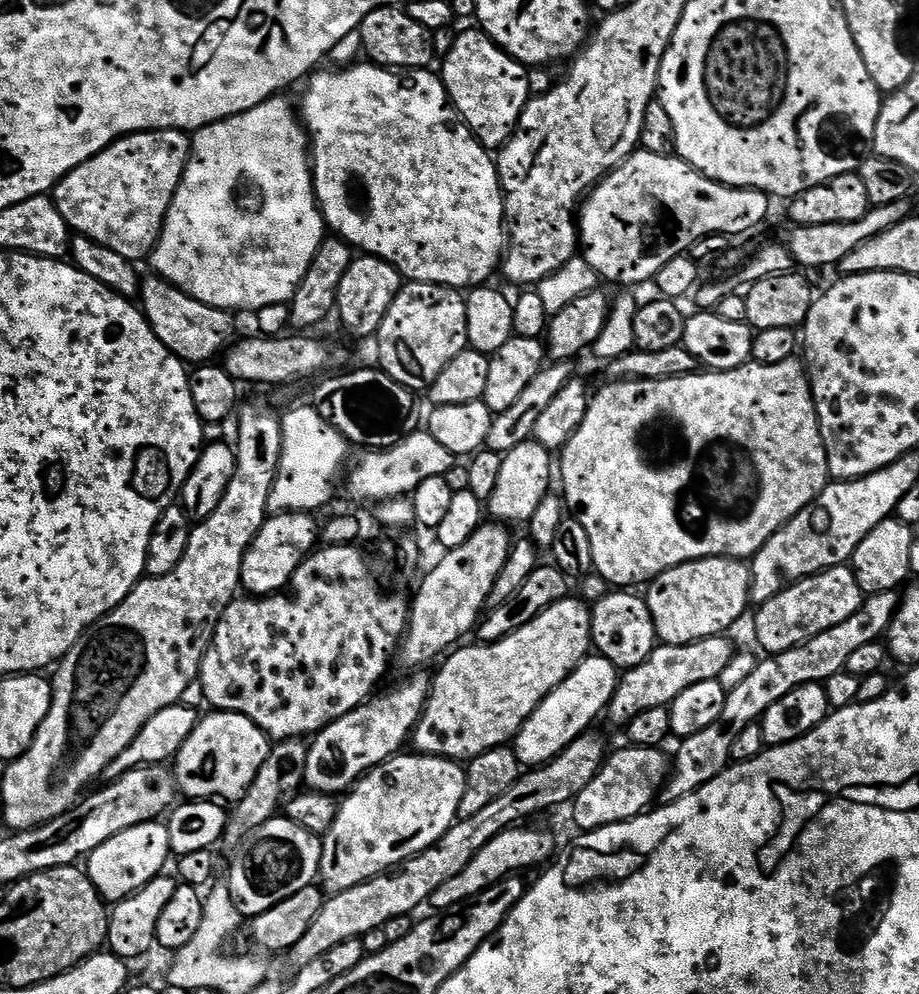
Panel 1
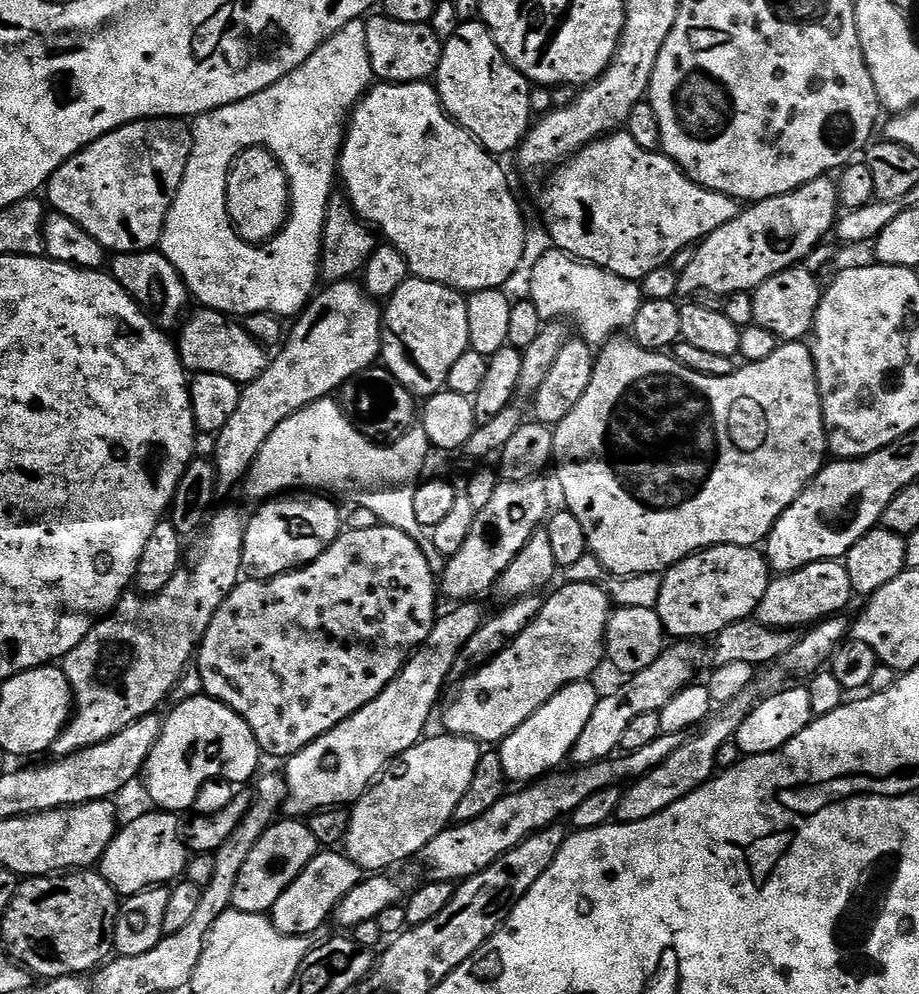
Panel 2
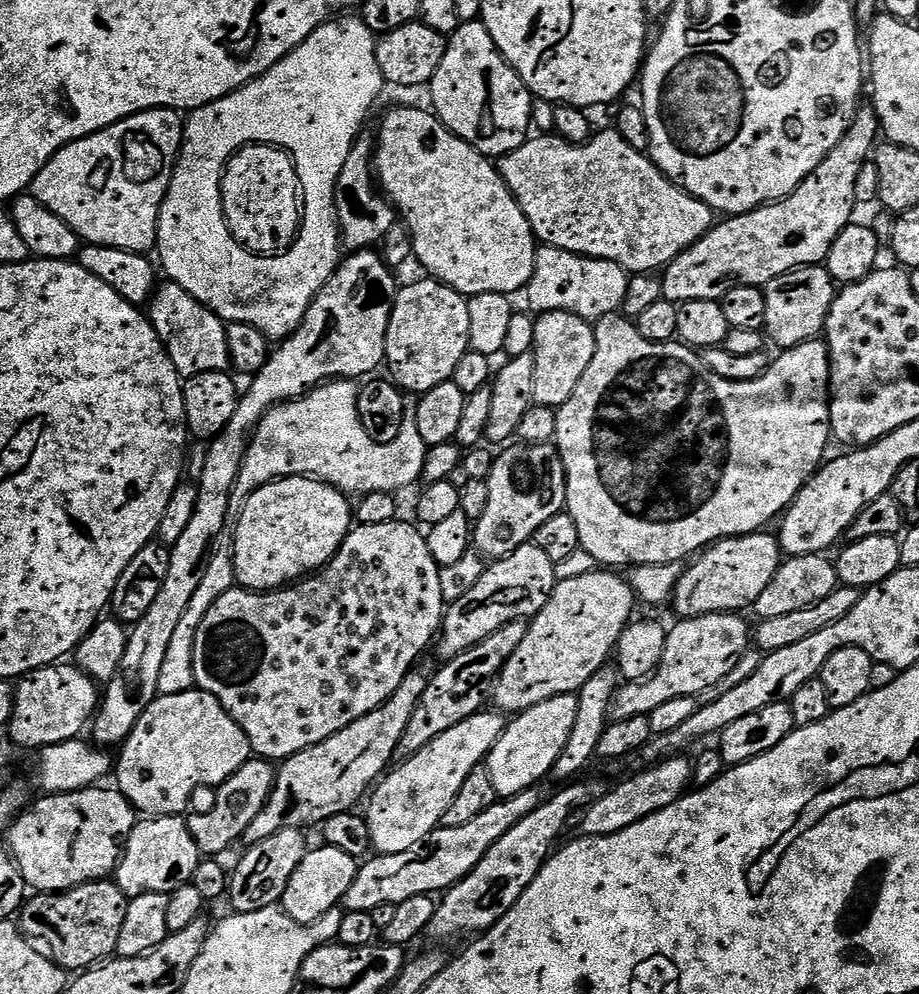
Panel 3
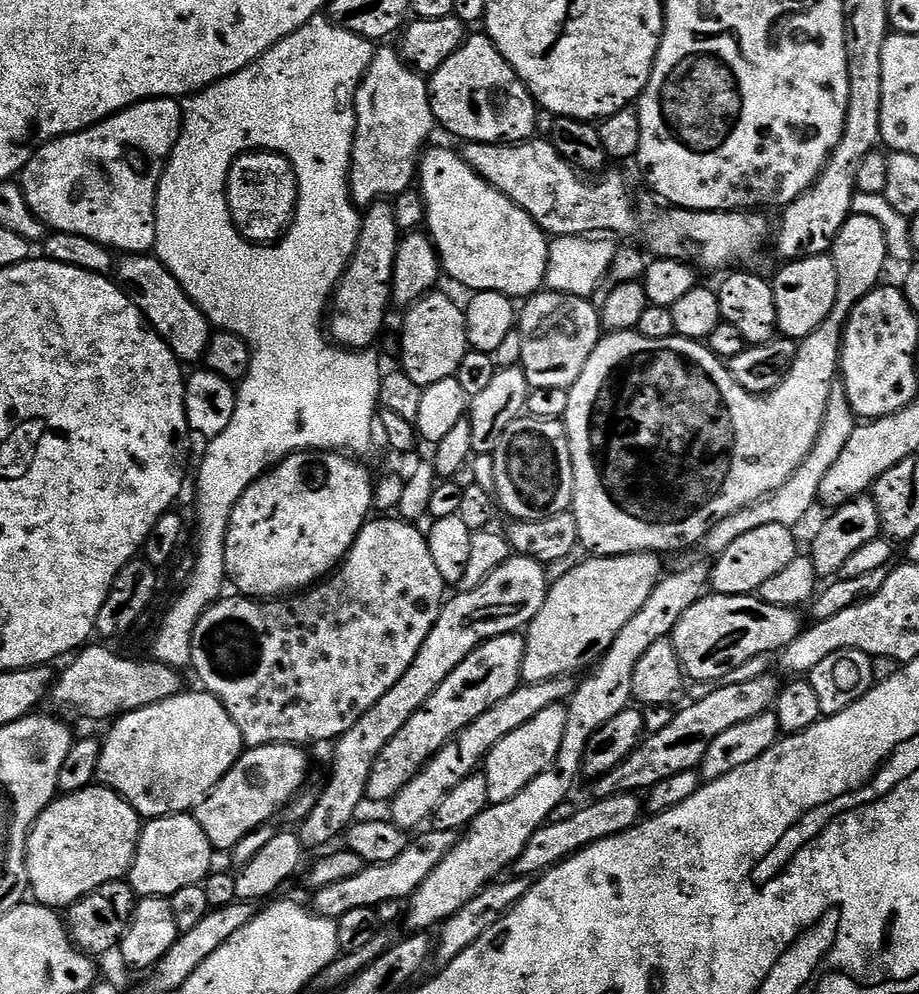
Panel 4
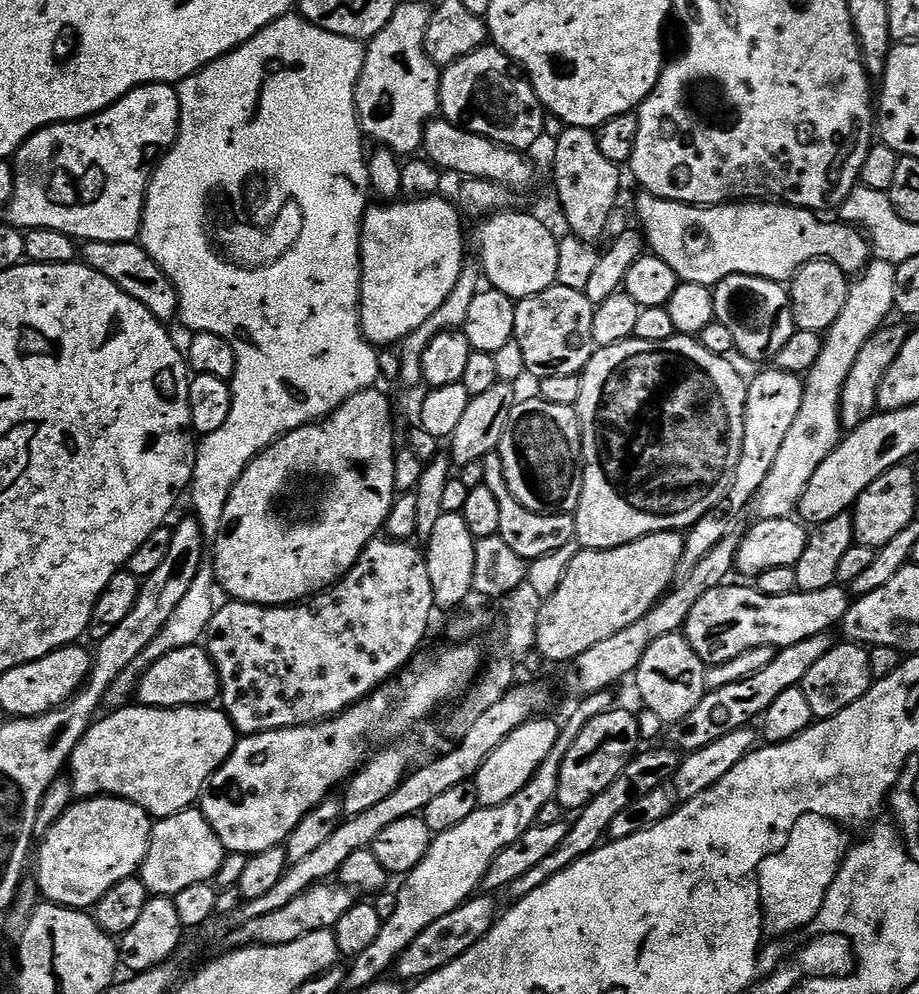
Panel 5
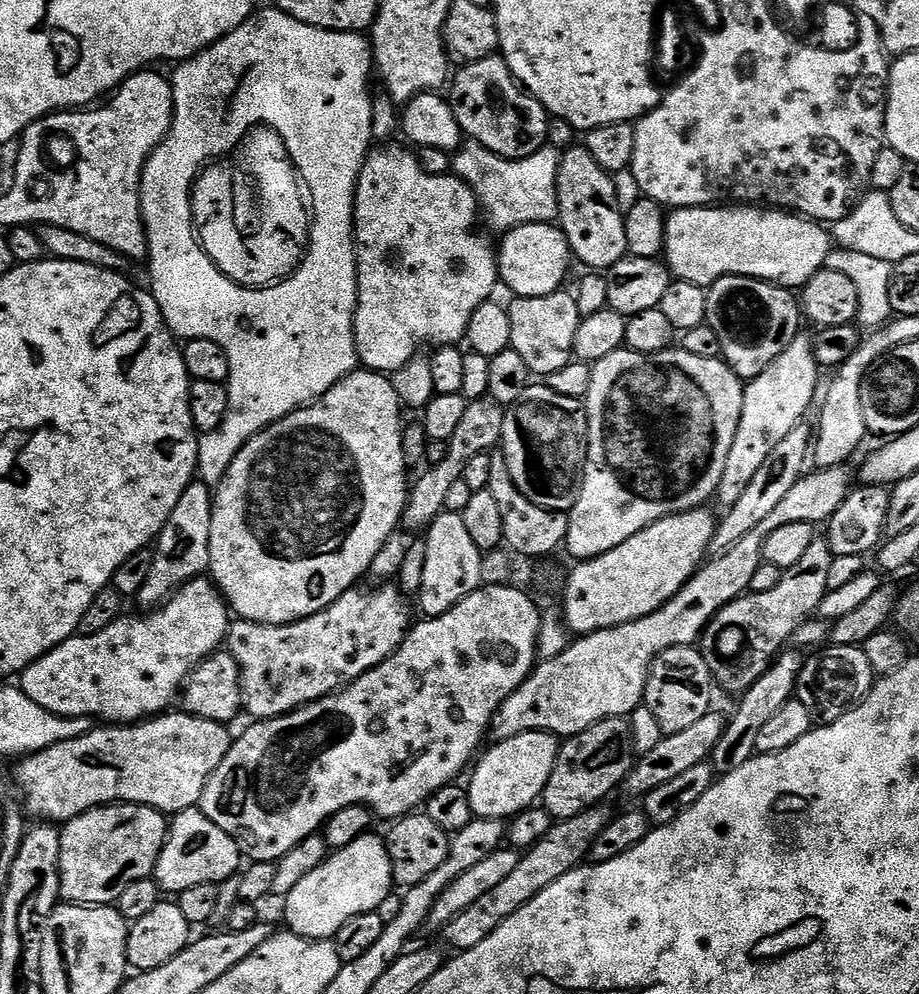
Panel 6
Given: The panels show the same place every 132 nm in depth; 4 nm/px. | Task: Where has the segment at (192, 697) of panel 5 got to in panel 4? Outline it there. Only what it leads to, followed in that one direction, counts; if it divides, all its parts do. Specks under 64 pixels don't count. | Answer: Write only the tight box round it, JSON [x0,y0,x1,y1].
[50,646,181,721]

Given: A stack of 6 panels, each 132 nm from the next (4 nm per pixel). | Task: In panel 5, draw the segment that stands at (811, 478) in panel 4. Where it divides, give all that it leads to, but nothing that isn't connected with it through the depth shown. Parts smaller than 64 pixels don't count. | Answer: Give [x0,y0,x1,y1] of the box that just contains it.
[750,259,897,520]

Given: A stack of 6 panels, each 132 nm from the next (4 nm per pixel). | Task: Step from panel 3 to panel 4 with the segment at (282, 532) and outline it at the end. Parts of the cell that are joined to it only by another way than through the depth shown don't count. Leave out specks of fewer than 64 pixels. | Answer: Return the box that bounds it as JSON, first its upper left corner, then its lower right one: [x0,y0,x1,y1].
[226,452,374,602]

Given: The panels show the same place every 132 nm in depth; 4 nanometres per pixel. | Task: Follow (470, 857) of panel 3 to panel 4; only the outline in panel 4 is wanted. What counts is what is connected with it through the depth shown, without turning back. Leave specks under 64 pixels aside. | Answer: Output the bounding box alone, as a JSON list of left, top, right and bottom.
[311,830,458,920]

